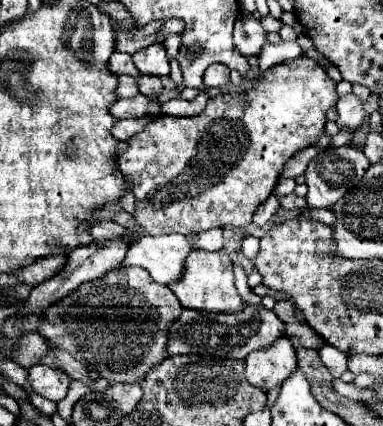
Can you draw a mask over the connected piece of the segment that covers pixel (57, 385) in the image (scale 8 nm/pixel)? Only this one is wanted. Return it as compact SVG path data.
M34 364L32 368L28 368L28 382L36 394L52 402L60 402L70 386L70 380L68 376L64 376L64 372L46 364Z

